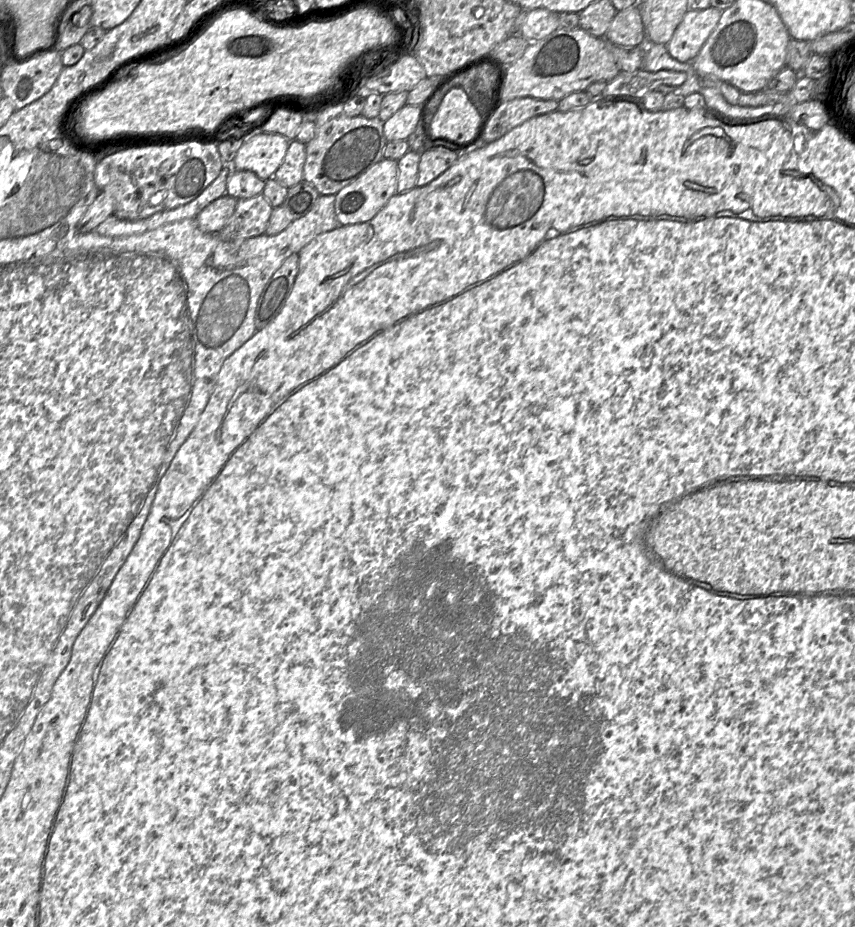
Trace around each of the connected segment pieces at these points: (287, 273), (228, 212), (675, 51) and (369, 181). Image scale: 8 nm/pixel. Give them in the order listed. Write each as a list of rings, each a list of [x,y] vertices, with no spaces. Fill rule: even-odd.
[[[294,253],[282,263],[266,284],[255,313],[256,330],[269,324],[284,307],[299,268],[299,255]]]
[[[227,194],[217,198],[195,217],[198,228],[209,234],[217,234],[233,215],[237,199]]]
[[[708,7],[688,10],[667,43],[669,54],[679,62],[692,62],[717,26],[722,11]]]
[[[383,158],[353,182],[340,190],[335,200],[335,213],[340,225],[363,223],[371,220],[397,192],[397,160]]]

